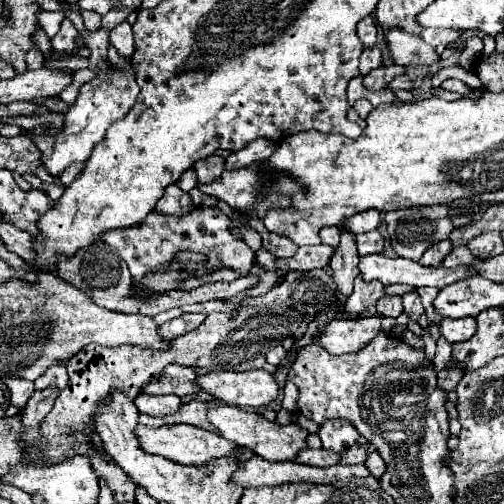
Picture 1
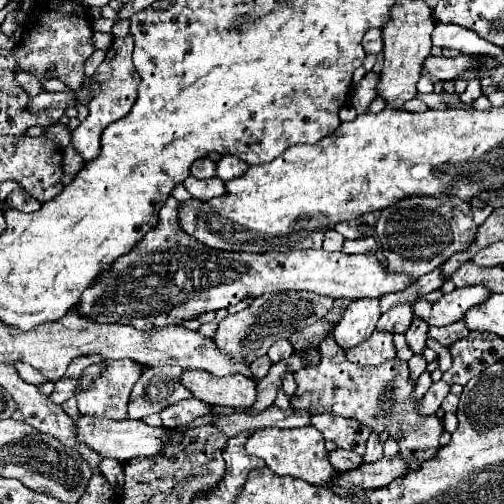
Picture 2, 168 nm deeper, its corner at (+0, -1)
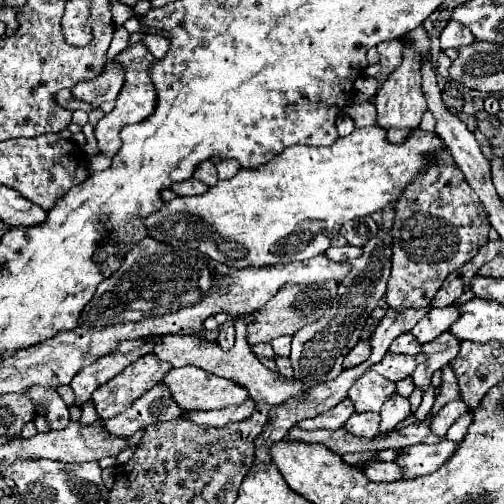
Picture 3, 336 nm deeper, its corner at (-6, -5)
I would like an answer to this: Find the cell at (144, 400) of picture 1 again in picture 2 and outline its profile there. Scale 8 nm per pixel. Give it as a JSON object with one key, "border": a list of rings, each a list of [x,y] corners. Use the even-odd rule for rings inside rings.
{"border":[[[186,399],[182,403],[174,403],[168,409],[164,409],[160,413],[160,417],[162,417],[164,427],[170,427],[170,429],[174,427],[176,429],[176,427],[186,427],[194,419],[210,415],[210,413],[214,413],[210,405],[206,405],[206,403],[198,401],[198,399]]]}

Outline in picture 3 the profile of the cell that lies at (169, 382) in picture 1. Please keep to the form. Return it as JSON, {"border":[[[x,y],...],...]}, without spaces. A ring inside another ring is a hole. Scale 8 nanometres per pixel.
{"border":[[[158,383],[150,391],[146,391],[140,399],[136,399],[136,403],[130,409],[126,409],[124,413],[104,421],[104,427],[110,433],[132,437],[136,431],[146,429],[148,425],[180,419],[182,413],[184,411],[172,399],[168,385]]]}

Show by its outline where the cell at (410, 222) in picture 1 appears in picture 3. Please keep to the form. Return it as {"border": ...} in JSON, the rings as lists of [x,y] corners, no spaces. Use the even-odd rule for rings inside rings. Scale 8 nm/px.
{"border":[[[446,153],[420,179],[412,181],[394,207],[392,223],[392,273],[386,289],[386,305],[426,307],[434,299],[448,273],[466,265],[488,243],[490,223],[470,191],[454,159]]]}

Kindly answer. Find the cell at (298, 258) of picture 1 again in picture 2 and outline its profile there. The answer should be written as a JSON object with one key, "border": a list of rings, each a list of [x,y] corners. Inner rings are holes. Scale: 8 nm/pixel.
{"border":[[[168,197],[166,205],[160,209],[158,227],[146,233],[146,237],[122,259],[118,259],[110,273],[106,273],[100,281],[96,281],[90,289],[82,293],[80,303],[76,305],[76,313],[82,317],[90,317],[98,323],[120,323],[134,325],[142,331],[152,331],[154,327],[178,325],[180,321],[196,319],[206,311],[228,309],[230,305],[240,303],[242,299],[254,299],[264,293],[304,289],[318,295],[328,295],[332,299],[362,299],[362,297],[382,297],[386,293],[402,291],[412,281],[408,275],[390,275],[386,267],[382,267],[376,255],[344,255],[340,251],[328,253],[324,249],[314,251],[290,251],[290,253],[232,253],[210,249],[198,243],[194,237],[186,235],[178,227],[178,201]]]}

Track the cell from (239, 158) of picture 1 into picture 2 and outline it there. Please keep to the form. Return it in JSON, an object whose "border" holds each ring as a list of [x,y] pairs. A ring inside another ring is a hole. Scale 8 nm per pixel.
{"border":[[[224,155],[218,163],[216,163],[216,177],[222,181],[230,181],[234,177],[240,177],[244,171],[248,169],[246,163],[242,163],[238,157],[234,155]]]}

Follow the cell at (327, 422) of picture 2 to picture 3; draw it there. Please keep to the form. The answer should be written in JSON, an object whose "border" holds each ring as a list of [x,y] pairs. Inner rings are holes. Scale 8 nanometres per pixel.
{"border":[[[354,413],[344,429],[352,435],[358,437],[366,437],[366,439],[374,439],[378,435],[378,423],[380,423],[380,415],[378,413]]]}

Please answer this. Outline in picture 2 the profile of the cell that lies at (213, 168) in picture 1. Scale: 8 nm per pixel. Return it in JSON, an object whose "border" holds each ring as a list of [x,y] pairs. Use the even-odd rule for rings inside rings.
{"border":[[[202,157],[198,159],[194,165],[192,165],[192,175],[198,177],[198,179],[208,179],[208,177],[214,177],[216,175],[216,163],[208,157]]]}

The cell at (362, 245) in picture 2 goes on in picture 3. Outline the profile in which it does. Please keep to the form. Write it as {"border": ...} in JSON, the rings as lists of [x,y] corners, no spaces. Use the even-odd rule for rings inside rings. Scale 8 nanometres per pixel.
{"border":[[[344,245],[344,247],[328,247],[328,251],[326,251],[324,255],[326,255],[328,259],[334,259],[334,261],[352,261],[352,259],[356,259],[360,253],[362,253],[360,247]]]}

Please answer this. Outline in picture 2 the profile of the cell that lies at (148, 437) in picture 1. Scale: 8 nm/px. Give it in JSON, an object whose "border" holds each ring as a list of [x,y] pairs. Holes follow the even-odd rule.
{"border":[[[82,415],[78,421],[74,421],[76,439],[90,447],[92,451],[98,451],[100,457],[114,457],[118,461],[128,461],[132,457],[144,455],[152,457],[156,455],[164,441],[168,439],[168,431],[162,427],[150,427],[144,421],[114,421],[114,419],[90,419],[88,415]]]}

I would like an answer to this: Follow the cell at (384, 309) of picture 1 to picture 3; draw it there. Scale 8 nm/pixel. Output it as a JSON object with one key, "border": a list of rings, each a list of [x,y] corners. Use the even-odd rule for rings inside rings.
{"border":[[[408,331],[408,333],[402,333],[398,335],[392,345],[390,345],[390,351],[392,353],[408,353],[408,355],[418,355],[422,351],[422,345],[418,343],[418,339]]]}

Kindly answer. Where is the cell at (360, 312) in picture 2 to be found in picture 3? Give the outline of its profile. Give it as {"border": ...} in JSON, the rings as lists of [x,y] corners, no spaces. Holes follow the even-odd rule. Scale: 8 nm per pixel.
{"border":[[[360,339],[360,341],[356,343],[356,347],[344,357],[344,367],[346,367],[346,369],[348,369],[348,367],[356,367],[356,365],[360,365],[362,361],[366,361],[368,355],[370,355],[370,339]]]}

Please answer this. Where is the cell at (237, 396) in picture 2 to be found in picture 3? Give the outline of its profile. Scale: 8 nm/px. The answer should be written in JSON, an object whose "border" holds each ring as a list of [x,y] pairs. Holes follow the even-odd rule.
{"border":[[[192,365],[170,369],[164,381],[184,411],[222,409],[228,405],[242,405],[250,399],[248,389],[240,387],[238,383],[206,373],[204,369],[196,369]]]}

